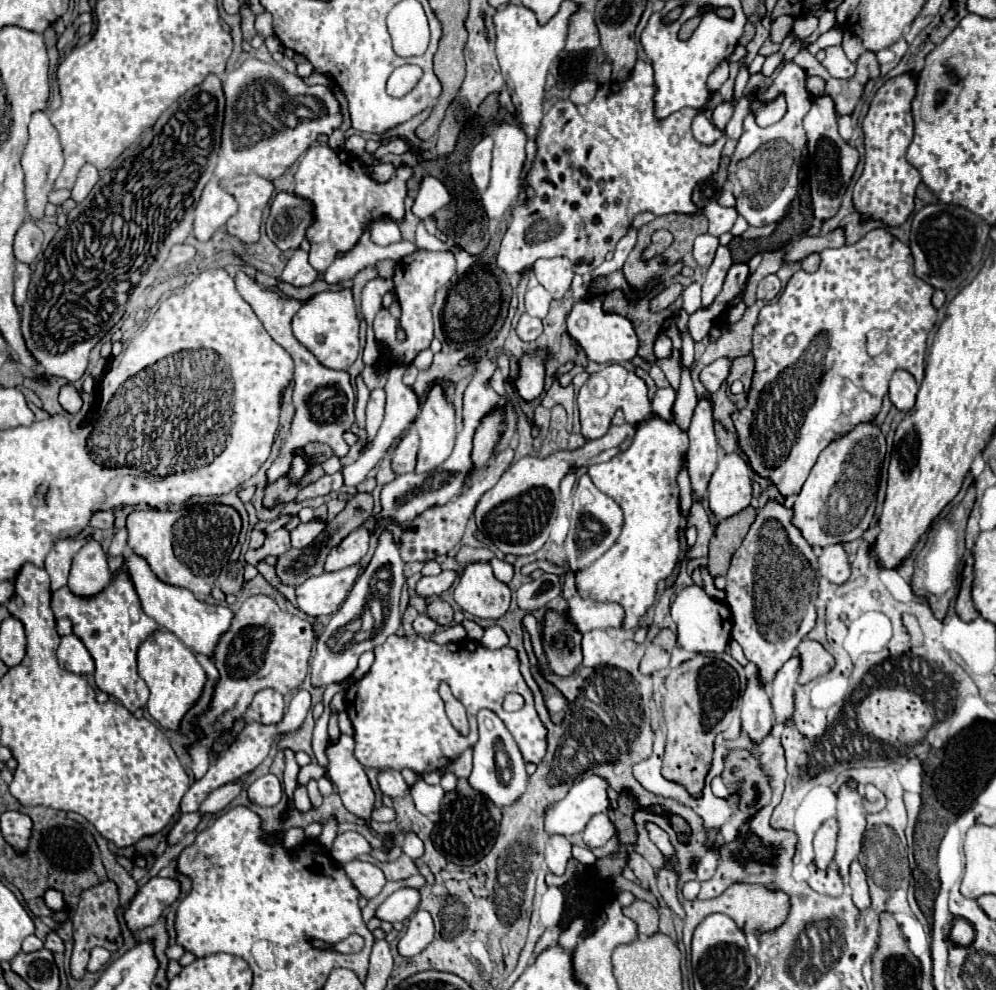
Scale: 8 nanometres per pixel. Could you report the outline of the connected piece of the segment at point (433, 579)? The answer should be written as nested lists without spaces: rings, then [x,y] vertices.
[[[443,570],[441,574],[437,576],[425,576],[417,582],[417,594],[425,596],[425,598],[431,598],[431,596],[439,596],[441,592],[449,590],[455,582],[455,578],[461,574],[459,572],[453,572],[453,570]]]

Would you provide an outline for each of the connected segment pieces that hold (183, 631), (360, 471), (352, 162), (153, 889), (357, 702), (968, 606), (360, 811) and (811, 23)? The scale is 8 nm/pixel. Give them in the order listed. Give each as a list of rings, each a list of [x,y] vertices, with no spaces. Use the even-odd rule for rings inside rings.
[[[137,554],[125,556],[123,570],[129,574],[129,578],[131,578],[131,582],[133,582],[135,590],[137,590],[137,596],[141,600],[143,612],[149,618],[153,618],[161,628],[165,628],[165,630],[173,632],[177,638],[181,638],[181,642],[185,642],[193,652],[201,652],[205,656],[213,654],[215,642],[231,626],[231,618],[233,618],[233,610],[231,608],[199,602],[187,588],[179,588],[179,586],[171,586],[171,584],[161,582],[151,572],[147,560],[137,556]]]
[[[391,366],[391,368],[389,368],[389,378],[387,378],[387,384],[385,384],[387,404],[385,404],[383,424],[381,424],[381,428],[379,428],[379,432],[377,432],[371,448],[369,448],[365,454],[361,454],[355,464],[343,468],[343,478],[345,478],[345,484],[347,484],[347,486],[357,486],[359,482],[363,482],[365,476],[369,474],[369,470],[385,456],[385,452],[387,452],[389,446],[395,442],[395,438],[399,438],[401,432],[403,432],[405,428],[409,428],[409,426],[413,424],[413,420],[417,418],[417,414],[419,414],[419,400],[417,400],[415,392],[401,382],[401,376],[403,376],[405,368],[407,368],[407,366]]]
[[[329,146],[309,148],[295,172],[295,194],[313,202],[315,206],[315,222],[307,230],[307,238],[311,242],[309,262],[317,272],[325,272],[327,266],[335,260],[337,252],[351,250],[361,236],[361,230],[383,218],[403,218],[403,200],[407,194],[405,182],[411,178],[413,170],[409,166],[401,166],[395,170],[391,180],[375,182],[367,170],[363,170],[361,160],[345,150],[335,152]]]
[[[151,878],[139,888],[135,900],[125,912],[125,920],[131,932],[153,926],[167,906],[171,906],[181,894],[181,884],[173,878]]]
[[[419,634],[415,636],[389,636],[381,646],[377,646],[375,652],[375,662],[371,666],[371,670],[357,682],[353,682],[347,692],[345,692],[345,712],[349,714],[349,720],[353,724],[353,738],[355,738],[355,758],[367,766],[367,768],[375,768],[375,770],[413,770],[415,774],[425,774],[425,772],[433,772],[433,770],[441,770],[447,764],[451,764],[455,758],[459,758],[459,754],[473,746],[477,742],[477,724],[475,724],[475,714],[481,708],[489,708],[493,710],[509,728],[509,732],[513,734],[513,738],[519,744],[519,750],[525,758],[525,762],[533,762],[539,764],[541,758],[545,756],[545,726],[541,724],[535,706],[533,706],[533,694],[527,688],[521,672],[519,672],[519,660],[517,660],[517,652],[509,646],[499,648],[499,650],[489,650],[485,646],[481,646],[479,642],[473,640],[461,640],[461,642],[453,642],[453,644],[445,644],[439,646],[435,644],[431,638],[423,638]],[[439,682],[447,682],[453,690],[453,696],[465,706],[467,710],[467,718],[469,718],[469,726],[471,732],[467,736],[463,736],[461,732],[457,732],[443,708],[443,700],[437,692]],[[507,692],[517,692],[525,698],[525,706],[519,712],[511,712],[507,714],[501,708],[501,702],[505,698]]]
[[[971,570],[963,572],[963,580],[961,580],[961,590],[957,596],[957,616],[965,622],[971,622],[973,618],[979,616],[973,598],[971,598]]]
[[[341,734],[337,742],[329,740],[325,754],[329,758],[329,776],[337,786],[343,806],[357,818],[371,822],[375,792],[363,766],[353,758],[353,738]]]
[[[811,14],[807,16],[799,16],[797,18],[797,24],[793,24],[793,30],[795,30],[795,36],[801,36],[801,38],[807,38],[815,28],[817,28],[819,20]]]

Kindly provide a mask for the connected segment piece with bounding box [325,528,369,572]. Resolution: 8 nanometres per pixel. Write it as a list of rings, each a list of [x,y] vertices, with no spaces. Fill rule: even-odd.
[[[367,528],[353,530],[353,534],[343,538],[341,544],[329,552],[325,562],[325,572],[335,572],[357,564],[367,554],[367,544],[369,544],[369,530]]]

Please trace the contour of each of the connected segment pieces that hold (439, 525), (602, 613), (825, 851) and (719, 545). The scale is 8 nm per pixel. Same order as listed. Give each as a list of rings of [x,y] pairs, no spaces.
[[[505,448],[501,450],[495,458],[489,460],[487,468],[483,468],[481,472],[475,474],[475,478],[471,480],[471,486],[467,488],[467,492],[463,492],[461,496],[449,500],[445,506],[435,506],[435,508],[429,508],[427,512],[423,512],[417,520],[413,520],[411,524],[407,524],[403,528],[403,534],[401,534],[401,558],[405,562],[413,562],[413,560],[419,560],[419,562],[427,562],[427,560],[435,560],[437,556],[443,556],[447,554],[449,550],[453,550],[461,536],[463,536],[463,530],[465,530],[465,524],[467,520],[471,518],[473,510],[475,510],[475,504],[479,502],[481,494],[487,492],[491,486],[497,484],[497,480],[501,478],[501,474],[507,470],[507,466],[511,464],[515,452],[511,448]]]
[[[573,596],[567,600],[571,610],[571,622],[581,630],[589,632],[595,628],[621,628],[625,612],[621,606],[613,602],[597,602],[581,596]]]
[[[831,818],[823,822],[823,826],[817,830],[813,846],[815,846],[815,864],[817,868],[825,870],[835,854],[835,840],[837,840],[837,822]]]
[[[747,506],[741,510],[741,514],[735,514],[733,518],[721,520],[715,528],[715,534],[709,544],[709,574],[711,576],[725,576],[729,570],[729,562],[733,552],[741,546],[749,526],[755,520],[755,508]]]

